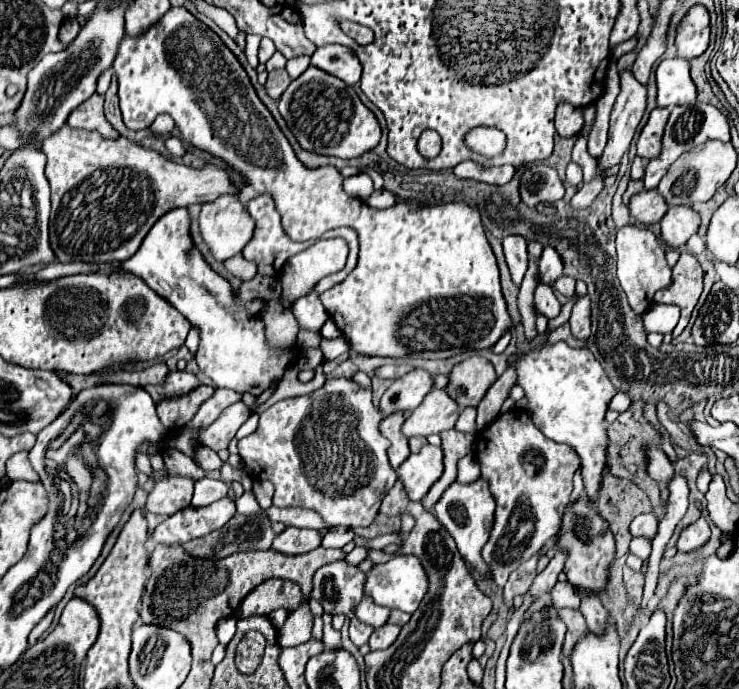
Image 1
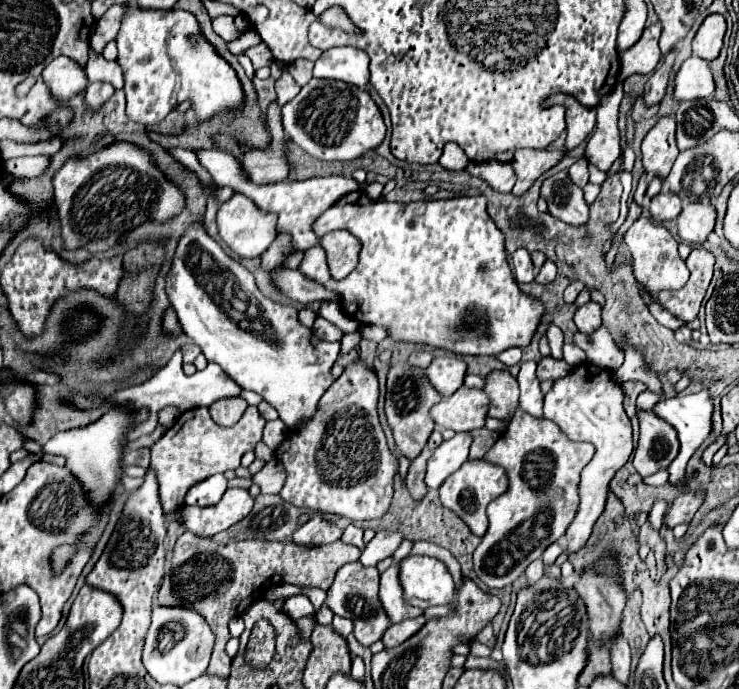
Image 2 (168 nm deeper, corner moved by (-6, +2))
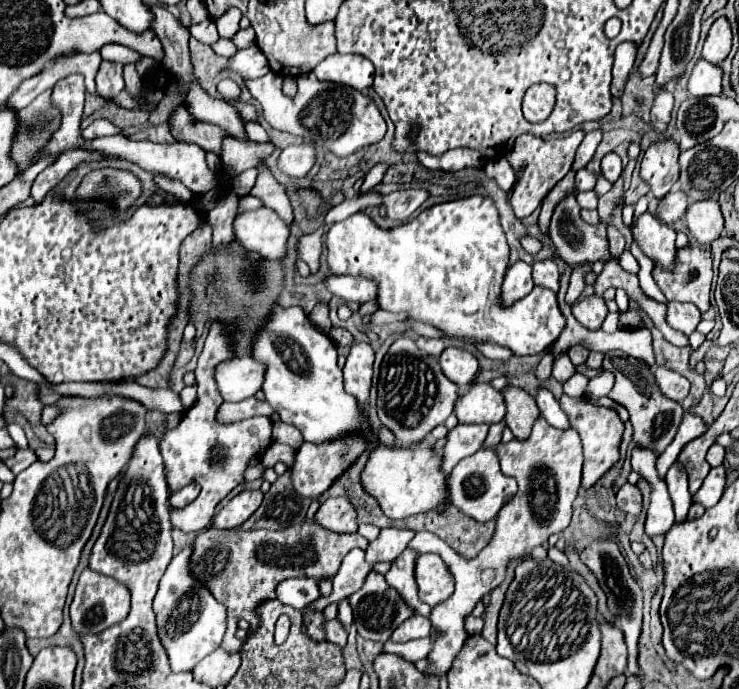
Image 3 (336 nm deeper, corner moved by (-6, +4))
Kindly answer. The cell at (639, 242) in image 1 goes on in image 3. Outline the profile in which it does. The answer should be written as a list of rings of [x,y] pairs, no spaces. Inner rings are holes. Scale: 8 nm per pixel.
[[[645,212],[631,226],[631,236],[635,244],[641,248],[641,252],[647,258],[651,258],[655,266],[661,266],[663,270],[675,268],[677,248],[675,248],[675,230],[671,226],[657,220],[653,214]]]

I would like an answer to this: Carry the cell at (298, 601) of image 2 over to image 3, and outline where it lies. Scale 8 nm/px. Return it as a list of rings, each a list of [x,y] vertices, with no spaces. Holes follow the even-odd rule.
[[[353,548],[345,556],[339,570],[341,572],[337,572],[337,576],[333,578],[333,594],[329,598],[321,596],[317,602],[311,602],[309,610],[321,612],[327,604],[339,602],[339,600],[351,596],[355,590],[359,590],[363,586],[365,576],[371,572],[371,564],[365,562],[365,552],[361,548]]]

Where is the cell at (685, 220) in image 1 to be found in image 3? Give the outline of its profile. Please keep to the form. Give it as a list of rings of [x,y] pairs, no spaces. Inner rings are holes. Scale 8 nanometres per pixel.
[[[715,198],[699,200],[689,204],[685,214],[689,232],[695,236],[699,244],[709,244],[719,238],[723,230],[723,216],[719,210],[719,202]]]

